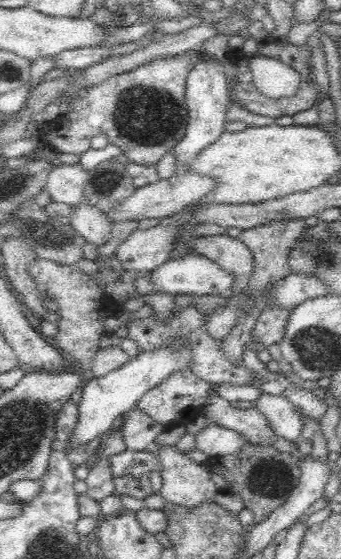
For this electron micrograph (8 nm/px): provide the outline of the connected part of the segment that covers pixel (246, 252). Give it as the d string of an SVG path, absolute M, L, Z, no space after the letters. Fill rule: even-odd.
M217 234L197 238L192 247L233 276L230 293L238 296L247 291L255 264L254 255L243 240Z

